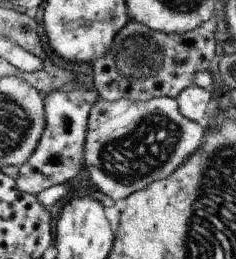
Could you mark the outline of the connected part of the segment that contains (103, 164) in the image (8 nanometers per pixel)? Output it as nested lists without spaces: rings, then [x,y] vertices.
[[[171,97],[115,102],[100,99],[89,113],[84,168],[92,182],[113,201],[125,200],[152,182],[171,176],[203,142],[204,128],[184,117]]]

